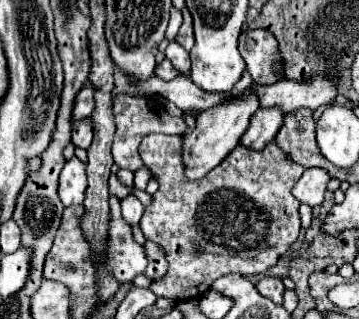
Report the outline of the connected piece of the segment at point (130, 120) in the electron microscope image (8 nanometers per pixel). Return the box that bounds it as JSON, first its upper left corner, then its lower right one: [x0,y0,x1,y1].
[112,94,186,172]

